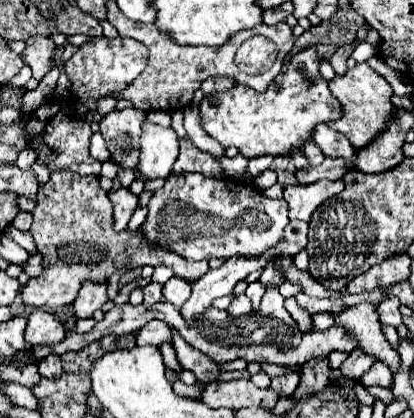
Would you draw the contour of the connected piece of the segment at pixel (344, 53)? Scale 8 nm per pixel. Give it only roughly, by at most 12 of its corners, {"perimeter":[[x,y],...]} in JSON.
{"perimeter":[[356,42],[341,46],[331,58],[335,74],[347,72],[346,60]]}

